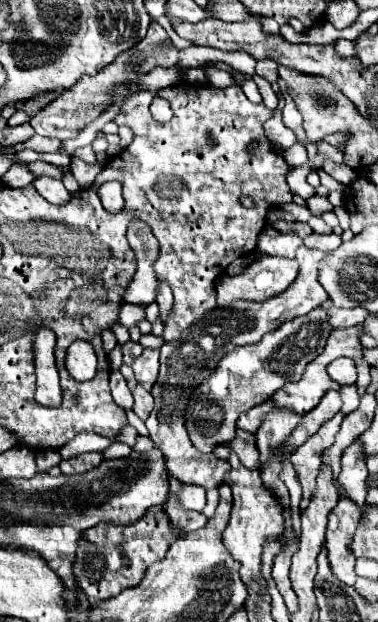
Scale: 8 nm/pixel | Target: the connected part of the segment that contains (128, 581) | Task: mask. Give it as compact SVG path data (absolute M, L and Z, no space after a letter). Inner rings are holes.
M157 506L157 512L147 514L133 522L131 526L111 526L111 524L99 524L91 530L87 530L79 542L77 542L77 552L75 552L75 566L73 574L81 590L87 594L89 600L105 600L121 594L125 588L133 588L141 582L145 570L149 564L159 562L165 558L171 542L175 542L175 536L169 528L169 518L165 510ZM121 554L129 556L133 562L129 568L123 568L121 564Z

